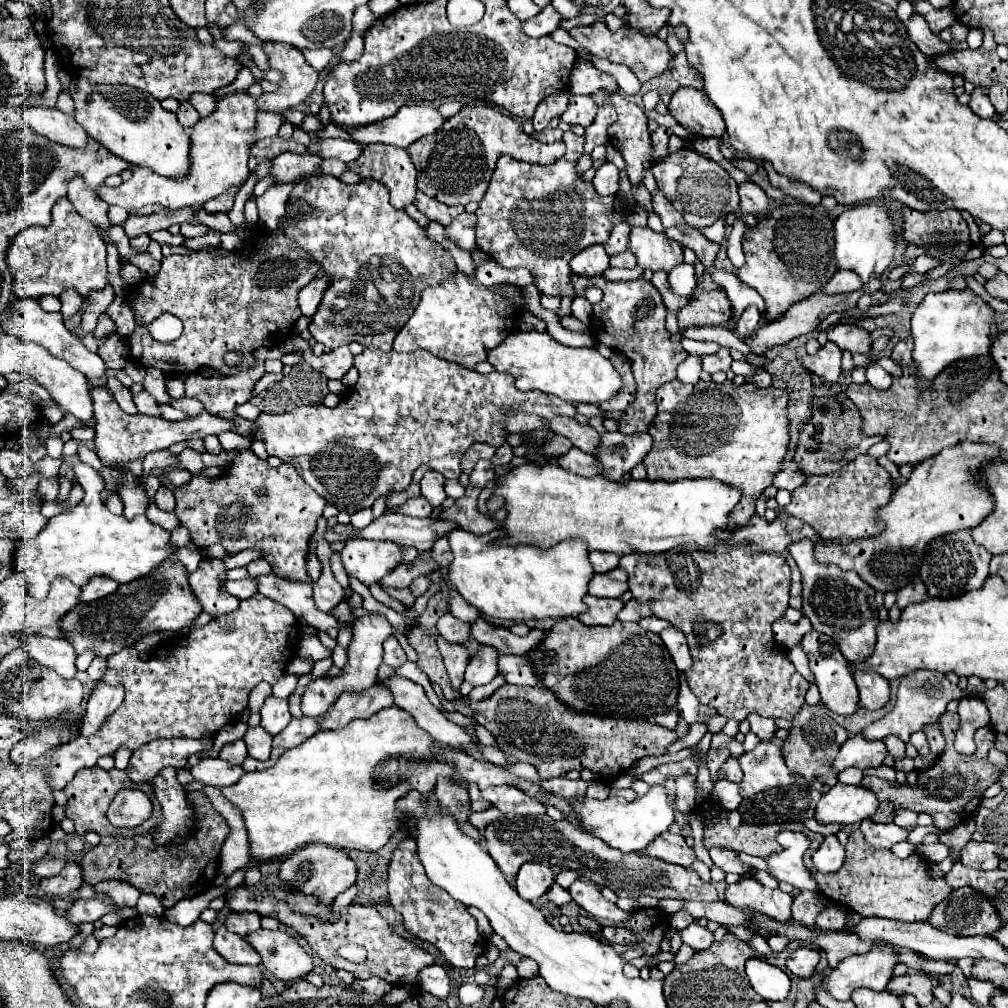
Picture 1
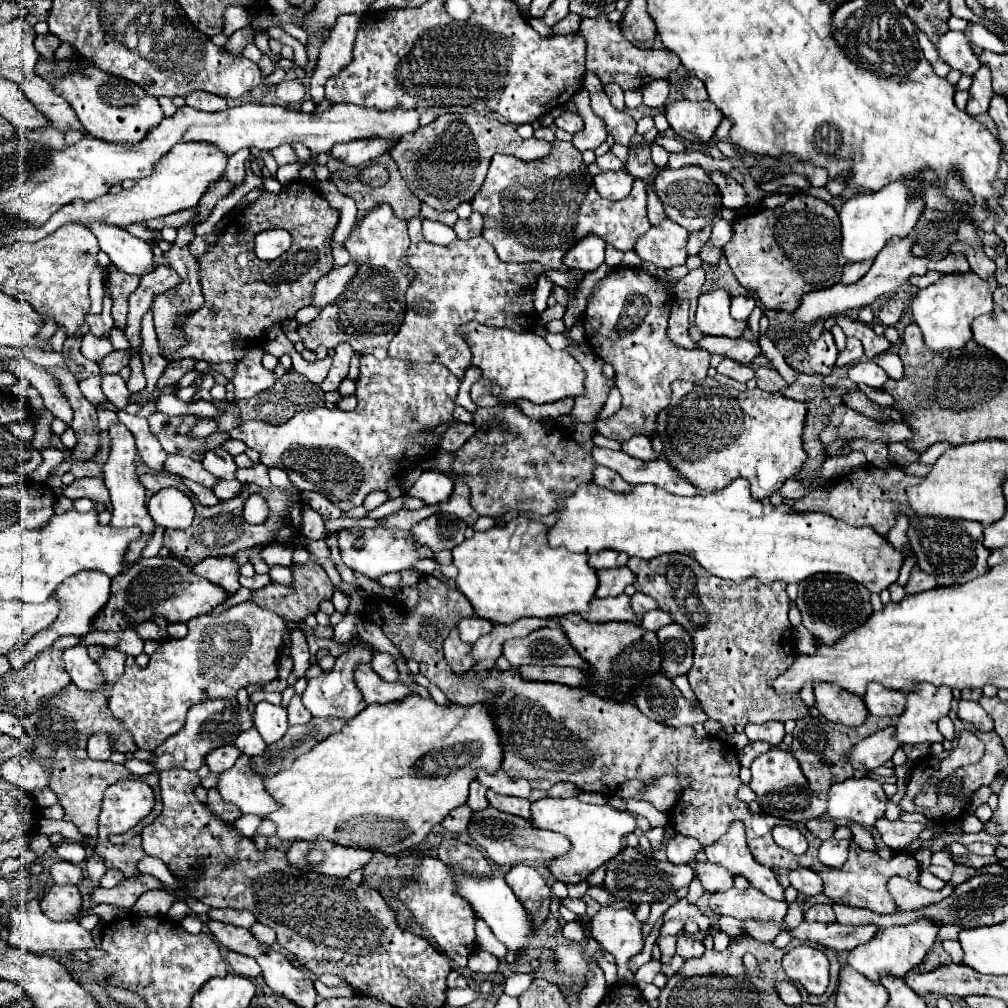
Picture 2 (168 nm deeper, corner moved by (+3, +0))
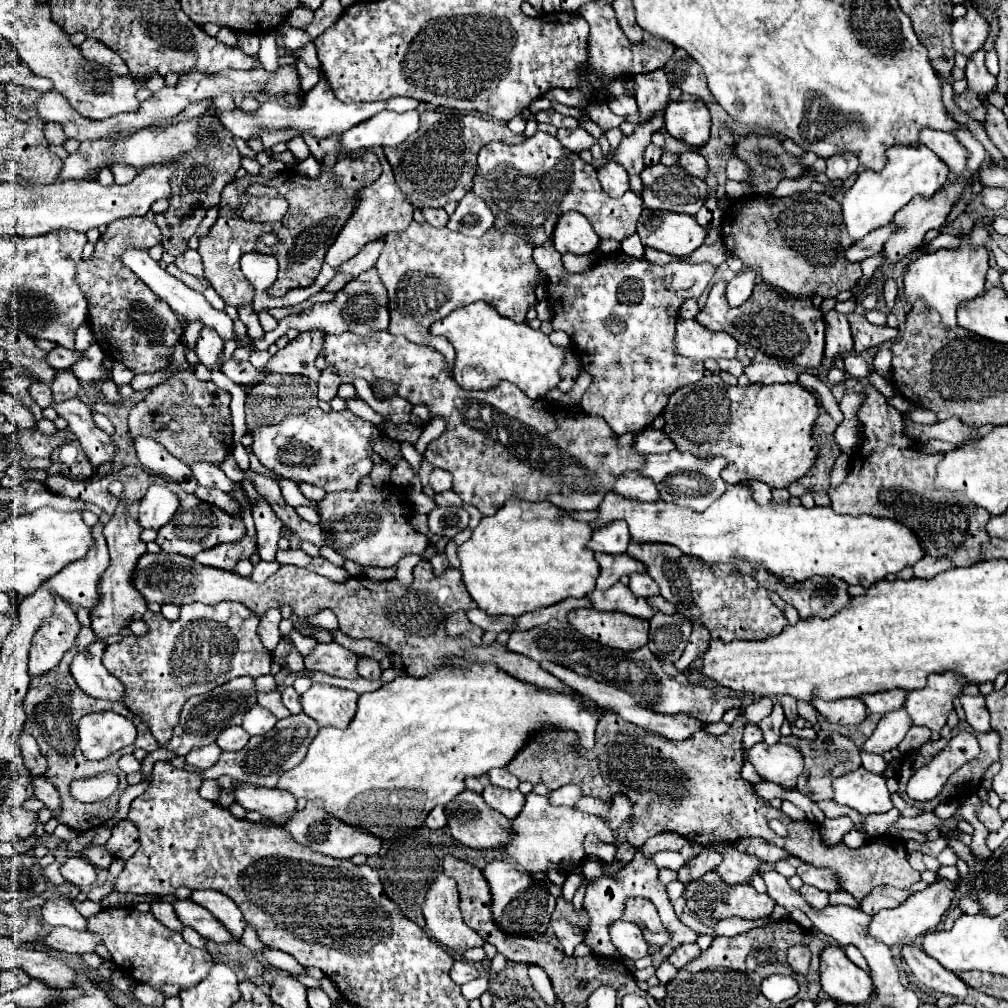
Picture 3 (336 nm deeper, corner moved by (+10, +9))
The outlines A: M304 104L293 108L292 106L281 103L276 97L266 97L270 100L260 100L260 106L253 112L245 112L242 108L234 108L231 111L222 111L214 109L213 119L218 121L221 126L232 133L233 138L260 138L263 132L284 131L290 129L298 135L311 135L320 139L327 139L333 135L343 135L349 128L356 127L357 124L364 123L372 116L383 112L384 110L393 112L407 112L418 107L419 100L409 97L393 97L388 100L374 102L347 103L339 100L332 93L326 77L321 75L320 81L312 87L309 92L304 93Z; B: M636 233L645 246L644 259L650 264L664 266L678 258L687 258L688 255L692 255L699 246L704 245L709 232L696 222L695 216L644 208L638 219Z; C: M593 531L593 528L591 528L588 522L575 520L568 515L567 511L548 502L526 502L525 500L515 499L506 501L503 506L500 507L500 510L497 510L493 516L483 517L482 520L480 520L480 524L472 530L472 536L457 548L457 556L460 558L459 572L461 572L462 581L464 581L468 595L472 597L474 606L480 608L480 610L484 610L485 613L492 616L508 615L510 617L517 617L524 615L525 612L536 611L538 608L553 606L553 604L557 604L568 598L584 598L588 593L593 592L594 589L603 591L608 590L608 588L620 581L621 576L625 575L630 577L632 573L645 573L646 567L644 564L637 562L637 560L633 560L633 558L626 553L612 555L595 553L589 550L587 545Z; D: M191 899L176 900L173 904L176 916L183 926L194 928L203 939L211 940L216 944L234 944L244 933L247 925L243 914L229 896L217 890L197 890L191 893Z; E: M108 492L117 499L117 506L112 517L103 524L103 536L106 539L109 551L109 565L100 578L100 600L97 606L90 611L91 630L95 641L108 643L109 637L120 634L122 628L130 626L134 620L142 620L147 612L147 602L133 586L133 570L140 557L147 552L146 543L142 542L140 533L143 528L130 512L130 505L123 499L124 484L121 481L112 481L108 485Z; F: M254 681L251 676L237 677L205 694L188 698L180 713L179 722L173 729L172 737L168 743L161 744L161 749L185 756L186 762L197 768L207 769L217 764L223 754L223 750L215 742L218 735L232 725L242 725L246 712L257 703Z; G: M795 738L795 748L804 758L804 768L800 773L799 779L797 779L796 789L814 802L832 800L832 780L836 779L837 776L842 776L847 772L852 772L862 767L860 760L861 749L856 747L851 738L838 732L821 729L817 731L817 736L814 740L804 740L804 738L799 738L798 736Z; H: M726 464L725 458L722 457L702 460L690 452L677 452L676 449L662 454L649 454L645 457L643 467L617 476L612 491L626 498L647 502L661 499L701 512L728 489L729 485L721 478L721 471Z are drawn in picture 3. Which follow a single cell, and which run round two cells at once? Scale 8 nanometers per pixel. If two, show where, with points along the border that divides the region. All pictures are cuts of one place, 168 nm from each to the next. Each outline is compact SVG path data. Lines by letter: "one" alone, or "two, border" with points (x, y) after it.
A: one
B: two, border (645, 247), (658, 249), (677, 258)
C: two, border (595, 553), (594, 559), (598, 565), (595, 588)
D: two, border (191, 898), (195, 903), (205, 907), (234, 938), (238, 939)
E: one
F: two, border (214, 742), (211, 741), (203, 746), (193, 748), (186, 756)
G: one
H: two, border (637, 470), (643, 477), (653, 482), (659, 498)

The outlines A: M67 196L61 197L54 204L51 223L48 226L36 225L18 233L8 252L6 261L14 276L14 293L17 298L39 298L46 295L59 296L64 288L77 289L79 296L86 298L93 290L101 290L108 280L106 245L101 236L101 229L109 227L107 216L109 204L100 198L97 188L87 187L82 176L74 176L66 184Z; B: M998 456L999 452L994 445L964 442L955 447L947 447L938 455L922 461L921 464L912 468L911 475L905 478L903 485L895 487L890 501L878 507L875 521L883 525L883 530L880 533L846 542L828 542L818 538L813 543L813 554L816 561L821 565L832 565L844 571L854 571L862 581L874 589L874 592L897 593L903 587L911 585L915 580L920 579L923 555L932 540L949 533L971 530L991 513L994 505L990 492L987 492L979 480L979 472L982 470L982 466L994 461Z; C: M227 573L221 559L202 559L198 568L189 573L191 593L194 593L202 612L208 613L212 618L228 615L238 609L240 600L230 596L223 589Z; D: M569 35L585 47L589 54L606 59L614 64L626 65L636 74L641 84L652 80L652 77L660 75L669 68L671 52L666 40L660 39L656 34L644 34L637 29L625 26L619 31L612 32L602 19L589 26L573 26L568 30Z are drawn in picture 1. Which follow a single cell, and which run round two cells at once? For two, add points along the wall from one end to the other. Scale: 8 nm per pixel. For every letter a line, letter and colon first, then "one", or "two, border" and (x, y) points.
A: two, border (67, 196), (70, 203), (99, 231)
B: one
C: one
D: one

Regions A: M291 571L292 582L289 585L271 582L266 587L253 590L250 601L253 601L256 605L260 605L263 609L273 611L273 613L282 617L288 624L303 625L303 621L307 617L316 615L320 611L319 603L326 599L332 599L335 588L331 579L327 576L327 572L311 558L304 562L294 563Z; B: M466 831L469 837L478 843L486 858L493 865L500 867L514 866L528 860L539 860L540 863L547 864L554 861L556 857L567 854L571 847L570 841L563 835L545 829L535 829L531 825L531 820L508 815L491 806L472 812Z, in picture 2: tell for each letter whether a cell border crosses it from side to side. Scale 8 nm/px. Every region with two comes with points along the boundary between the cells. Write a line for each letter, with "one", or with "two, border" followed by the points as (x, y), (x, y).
A: one
B: one

